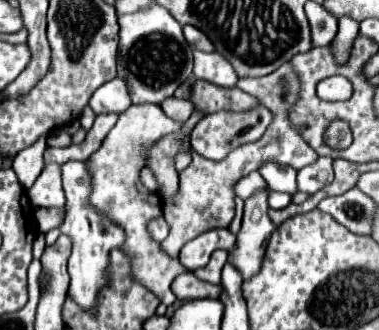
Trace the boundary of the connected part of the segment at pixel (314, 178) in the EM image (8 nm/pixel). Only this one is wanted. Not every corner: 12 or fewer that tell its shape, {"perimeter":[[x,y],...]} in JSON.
{"perimeter":[[333,160],[299,170],[297,190],[315,194],[333,182]]}

